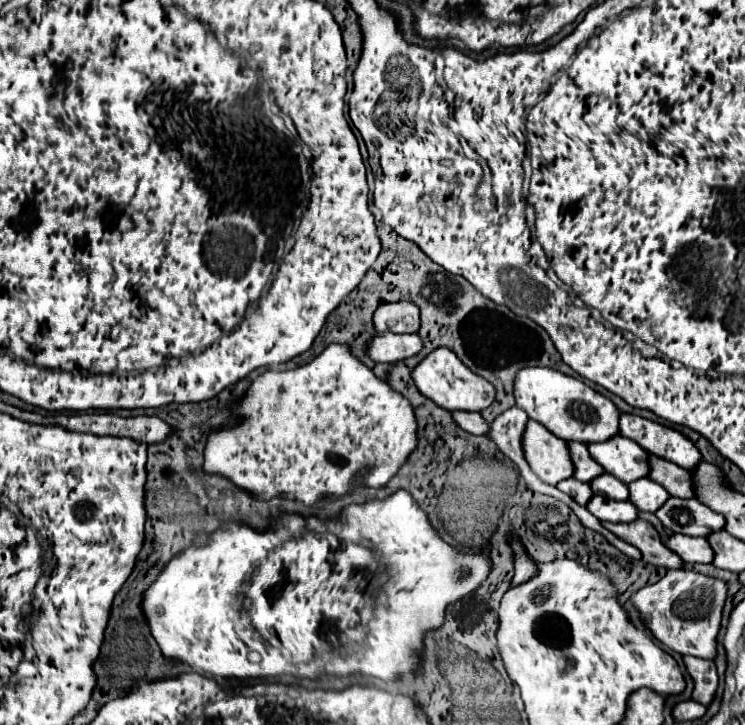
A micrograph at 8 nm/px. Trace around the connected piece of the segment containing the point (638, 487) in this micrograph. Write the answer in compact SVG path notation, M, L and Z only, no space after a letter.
M640 478L640 480L630 482L628 490L630 490L628 500L638 510L644 510L644 512L656 512L670 498L670 494L658 482L650 478Z

